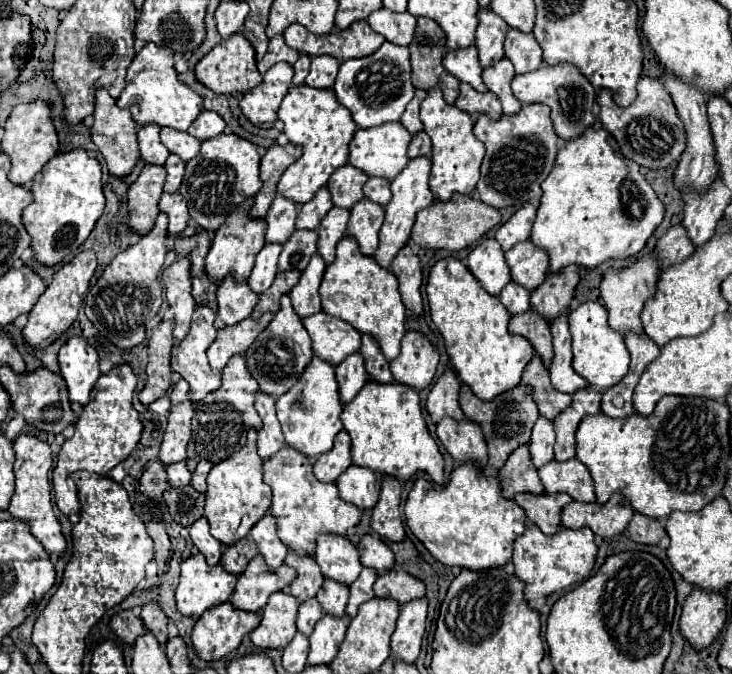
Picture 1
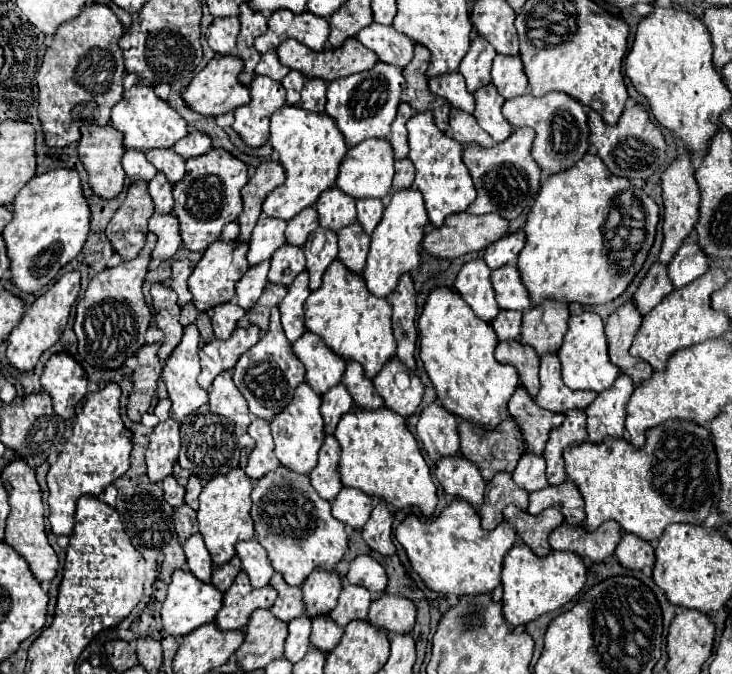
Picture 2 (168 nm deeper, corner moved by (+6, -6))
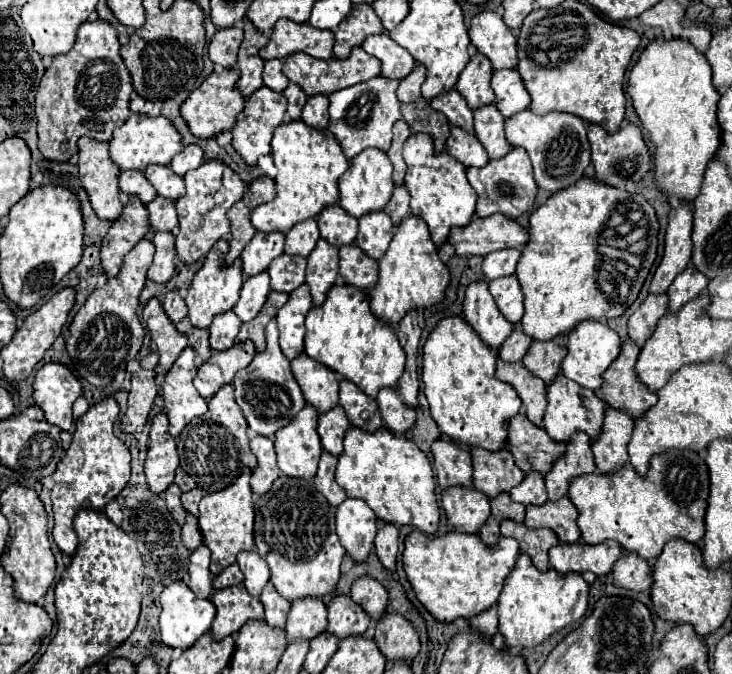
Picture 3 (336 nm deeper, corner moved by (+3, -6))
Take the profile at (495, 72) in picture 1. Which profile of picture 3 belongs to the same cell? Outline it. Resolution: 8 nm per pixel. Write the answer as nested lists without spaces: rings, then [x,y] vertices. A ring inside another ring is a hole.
[[[494,103],[482,105],[474,111],[474,131],[476,137],[480,137],[480,143],[488,149],[490,159],[504,157],[512,149],[504,137],[504,117]]]

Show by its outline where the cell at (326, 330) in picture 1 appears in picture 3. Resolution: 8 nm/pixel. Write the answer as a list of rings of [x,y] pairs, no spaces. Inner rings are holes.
[[[304,351],[292,361],[292,373],[310,405],[324,413],[338,403],[338,375]]]

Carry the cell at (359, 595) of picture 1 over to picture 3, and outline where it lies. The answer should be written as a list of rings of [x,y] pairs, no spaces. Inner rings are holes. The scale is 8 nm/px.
[[[336,595],[328,603],[328,631],[338,639],[348,635],[362,635],[370,625],[370,615],[362,605],[354,603],[348,595]]]

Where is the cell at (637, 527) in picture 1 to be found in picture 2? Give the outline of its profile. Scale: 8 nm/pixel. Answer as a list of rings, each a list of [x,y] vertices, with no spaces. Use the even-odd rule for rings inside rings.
[[[629,533],[621,537],[615,557],[619,559],[621,567],[631,569],[631,571],[639,571],[643,567],[653,567],[653,563],[655,563],[653,547],[647,541],[639,539],[635,535],[629,535]]]

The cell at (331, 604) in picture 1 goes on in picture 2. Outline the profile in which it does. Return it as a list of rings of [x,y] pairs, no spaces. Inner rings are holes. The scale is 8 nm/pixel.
[[[321,615],[313,619],[313,631],[311,631],[311,645],[323,653],[329,653],[335,649],[335,645],[343,637],[343,627],[335,625],[329,615]]]

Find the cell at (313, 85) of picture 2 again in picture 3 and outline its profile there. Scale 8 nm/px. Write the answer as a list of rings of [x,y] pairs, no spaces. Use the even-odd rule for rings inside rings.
[[[312,95],[308,97],[304,109],[302,109],[302,121],[322,129],[328,125],[328,97],[326,95]]]

